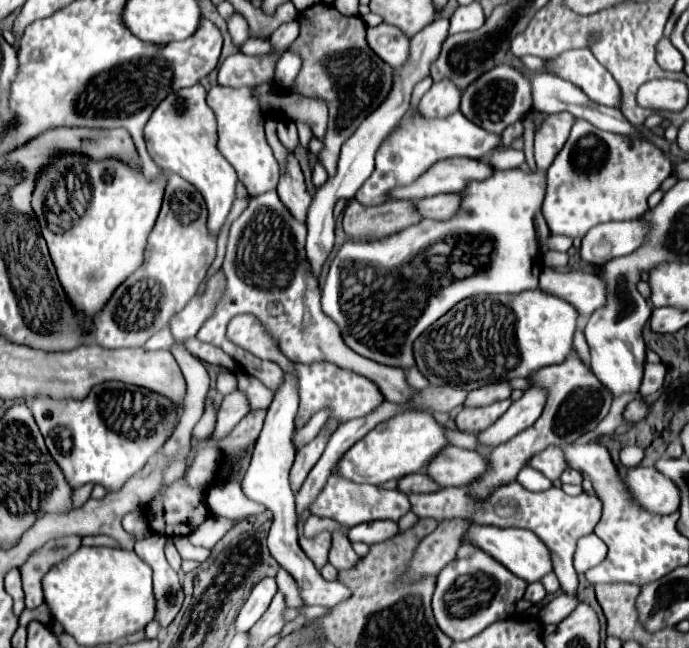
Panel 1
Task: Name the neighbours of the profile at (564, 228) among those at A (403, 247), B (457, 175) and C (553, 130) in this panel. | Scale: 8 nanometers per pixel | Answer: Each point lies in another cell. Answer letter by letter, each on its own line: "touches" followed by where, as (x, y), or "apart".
A: touches (544, 190)
B: apart
C: touches (562, 147)

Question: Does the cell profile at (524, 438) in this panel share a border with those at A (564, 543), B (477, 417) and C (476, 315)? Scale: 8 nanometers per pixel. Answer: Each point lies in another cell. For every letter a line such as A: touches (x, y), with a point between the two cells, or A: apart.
A: touches (489, 492)
B: apart
C: touches (553, 364)

